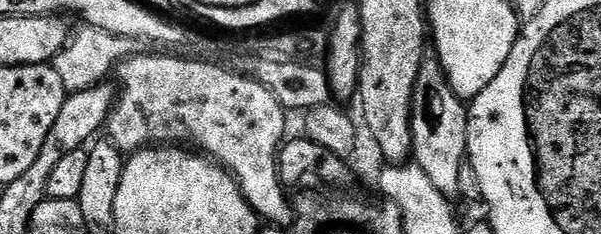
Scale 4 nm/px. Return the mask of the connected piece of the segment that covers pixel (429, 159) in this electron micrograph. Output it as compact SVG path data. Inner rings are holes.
M430 55L423 60L416 75L416 87L412 91L412 107L410 108L410 130L412 131L412 161L428 179L432 179L432 187L440 191L447 199L458 197L460 187L460 171L467 164L466 148L468 147L468 123L470 115L463 98L457 97L448 83L437 56Z

